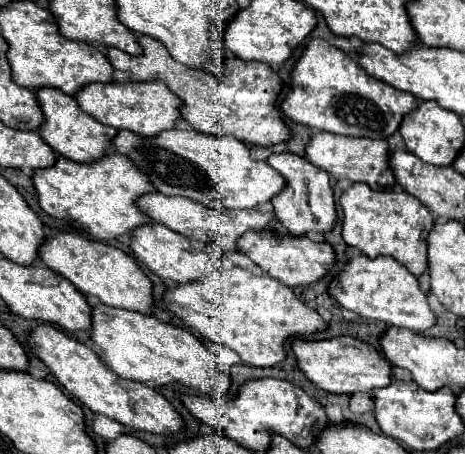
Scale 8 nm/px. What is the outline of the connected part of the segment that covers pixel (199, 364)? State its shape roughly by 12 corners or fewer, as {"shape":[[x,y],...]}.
{"shape":[[91,307],[89,339],[119,377],[223,397],[229,373],[189,331]]}

